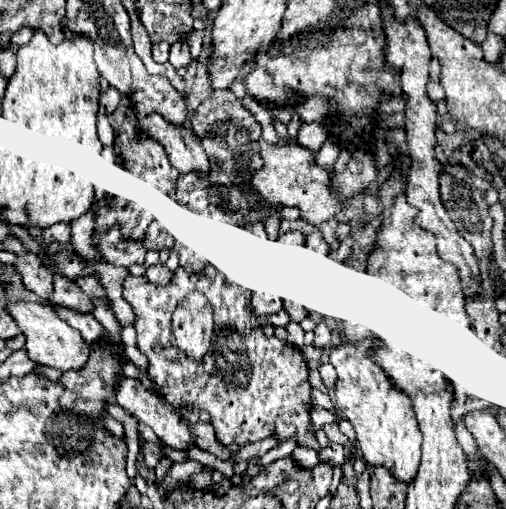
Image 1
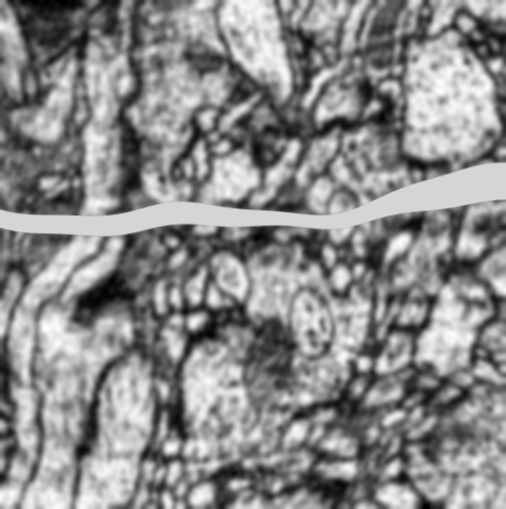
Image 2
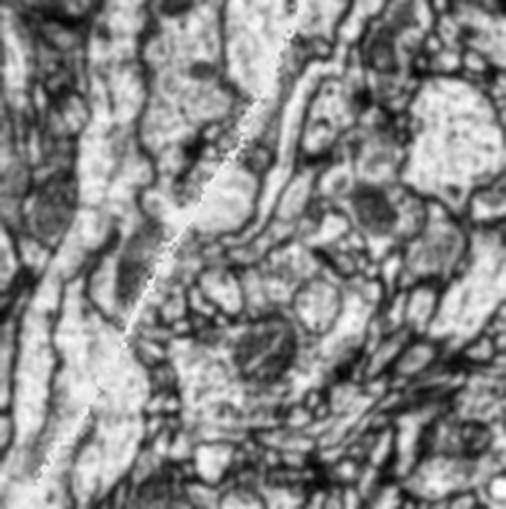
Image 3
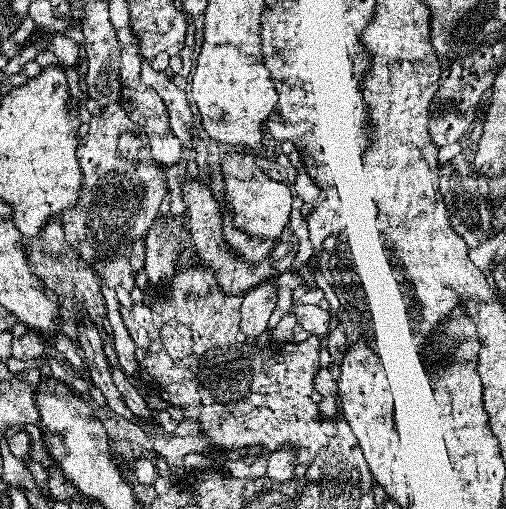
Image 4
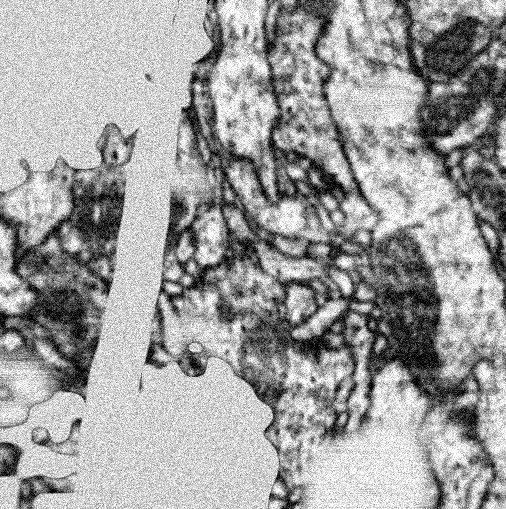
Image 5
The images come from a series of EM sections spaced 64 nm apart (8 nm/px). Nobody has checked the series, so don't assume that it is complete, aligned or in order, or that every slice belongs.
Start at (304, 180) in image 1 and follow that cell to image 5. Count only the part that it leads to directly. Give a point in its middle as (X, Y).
(242, 178)

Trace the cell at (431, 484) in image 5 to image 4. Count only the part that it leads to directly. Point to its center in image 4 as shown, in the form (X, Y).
(368, 394)

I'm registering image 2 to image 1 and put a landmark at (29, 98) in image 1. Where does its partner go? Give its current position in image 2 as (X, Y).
(467, 76)

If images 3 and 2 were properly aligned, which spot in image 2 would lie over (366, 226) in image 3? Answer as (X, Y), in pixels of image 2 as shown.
(365, 230)

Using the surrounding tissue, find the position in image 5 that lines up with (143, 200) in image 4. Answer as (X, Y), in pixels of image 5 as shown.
(180, 206)

